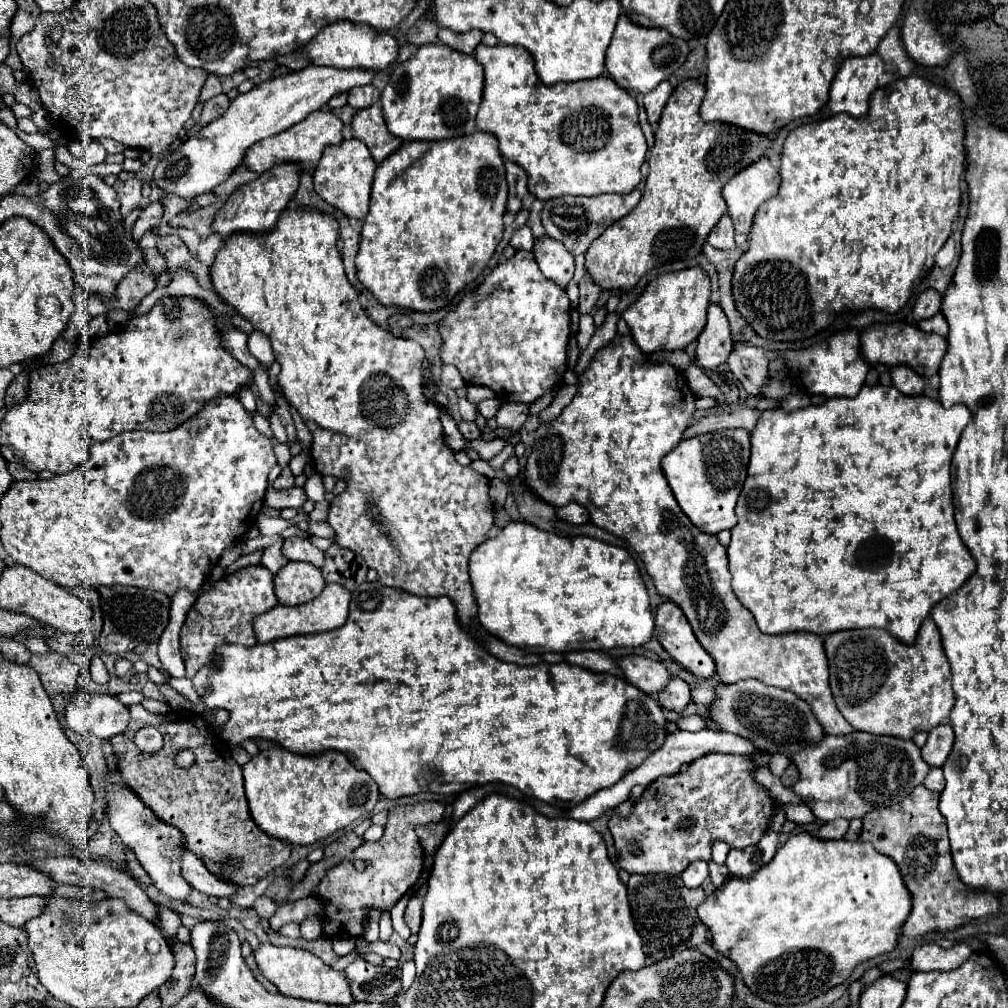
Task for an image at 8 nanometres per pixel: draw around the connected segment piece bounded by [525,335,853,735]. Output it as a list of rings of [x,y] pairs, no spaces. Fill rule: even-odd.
[[[615,335],[609,345],[601,347],[591,357],[589,367],[577,377],[575,385],[577,393],[561,415],[549,423],[541,423],[535,431],[535,443],[525,467],[525,481],[533,493],[555,507],[563,507],[567,503],[587,507],[591,521],[597,527],[625,537],[631,543],[635,553],[645,563],[657,591],[681,607],[693,627],[693,633],[697,635],[697,641],[711,653],[717,667],[717,679],[723,685],[733,685],[743,679],[757,679],[765,685],[789,689],[803,701],[809,701],[813,715],[817,715],[817,721],[821,721],[827,735],[847,735],[853,731],[845,717],[841,717],[829,689],[829,667],[823,651],[823,637],[805,631],[789,635],[761,633],[755,617],[741,605],[731,589],[727,549],[715,535],[701,533],[689,521],[689,517],[685,517],[673,497],[661,469],[661,459],[673,451],[679,441],[683,441],[683,431],[697,411],[697,395],[689,389],[687,381],[679,381],[679,369],[671,363],[649,361],[649,357],[637,349],[629,335]]]

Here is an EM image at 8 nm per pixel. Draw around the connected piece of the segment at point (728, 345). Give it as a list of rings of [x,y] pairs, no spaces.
[[[711,303],[707,309],[707,325],[699,335],[697,359],[703,369],[715,369],[723,365],[733,349],[729,321],[719,303]]]

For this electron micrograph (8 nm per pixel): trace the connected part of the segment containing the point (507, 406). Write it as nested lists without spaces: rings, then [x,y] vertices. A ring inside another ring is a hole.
[[[503,401],[495,421],[497,421],[497,427],[503,427],[503,429],[509,429],[509,431],[517,431],[523,425],[523,421],[527,419],[527,415],[529,415],[527,413],[527,405]]]

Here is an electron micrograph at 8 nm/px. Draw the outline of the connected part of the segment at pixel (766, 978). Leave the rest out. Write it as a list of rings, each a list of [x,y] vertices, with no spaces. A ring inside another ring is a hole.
[[[797,833],[797,835],[791,835],[787,839],[787,843],[777,849],[777,855],[765,867],[755,871],[751,877],[747,877],[747,879],[731,877],[727,881],[727,885],[723,885],[721,891],[717,893],[717,899],[709,901],[709,897],[707,897],[707,901],[697,909],[697,913],[699,913],[699,919],[711,931],[711,941],[713,941],[715,949],[721,951],[723,955],[731,957],[737,963],[737,967],[739,967],[739,971],[743,975],[745,985],[755,995],[759,995],[765,1001],[779,1003],[779,1005],[797,1005],[797,1003],[811,1001],[813,997],[825,993],[827,989],[847,981],[851,971],[859,963],[863,963],[863,961],[867,961],[871,957],[877,957],[881,953],[893,951],[897,947],[897,943],[899,943],[901,927],[903,927],[903,923],[907,921],[907,917],[911,913],[911,893],[909,893],[909,889],[905,889],[905,883],[903,883],[901,871],[897,869],[897,863],[891,857],[885,857],[885,855],[877,853],[873,849],[873,845],[869,845],[865,841],[847,841],[847,839],[827,841],[827,839],[813,837],[809,833]]]

